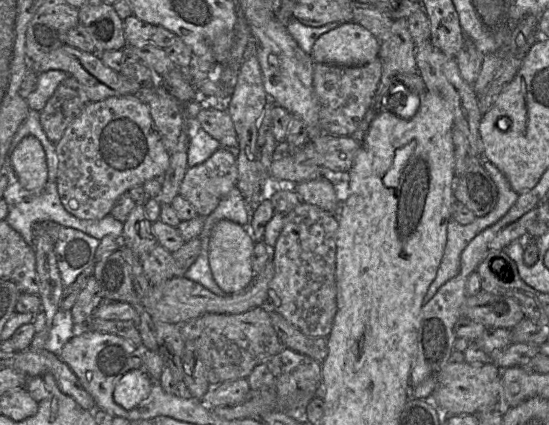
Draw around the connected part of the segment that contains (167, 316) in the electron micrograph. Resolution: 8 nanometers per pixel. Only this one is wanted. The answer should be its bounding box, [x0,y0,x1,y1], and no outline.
[140,260,274,325]

